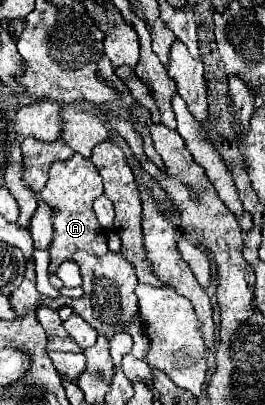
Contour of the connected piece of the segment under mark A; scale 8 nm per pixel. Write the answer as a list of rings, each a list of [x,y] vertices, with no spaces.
[[[74,154],[66,162],[54,162],[50,166],[50,178],[46,182],[46,188],[40,192],[40,198],[52,208],[52,246],[48,248],[52,256],[52,268],[56,268],[60,262],[68,260],[76,250],[86,250],[88,254],[106,254],[106,234],[102,226],[96,220],[96,214],[92,210],[94,198],[102,196],[102,178],[94,164],[80,154]]]

